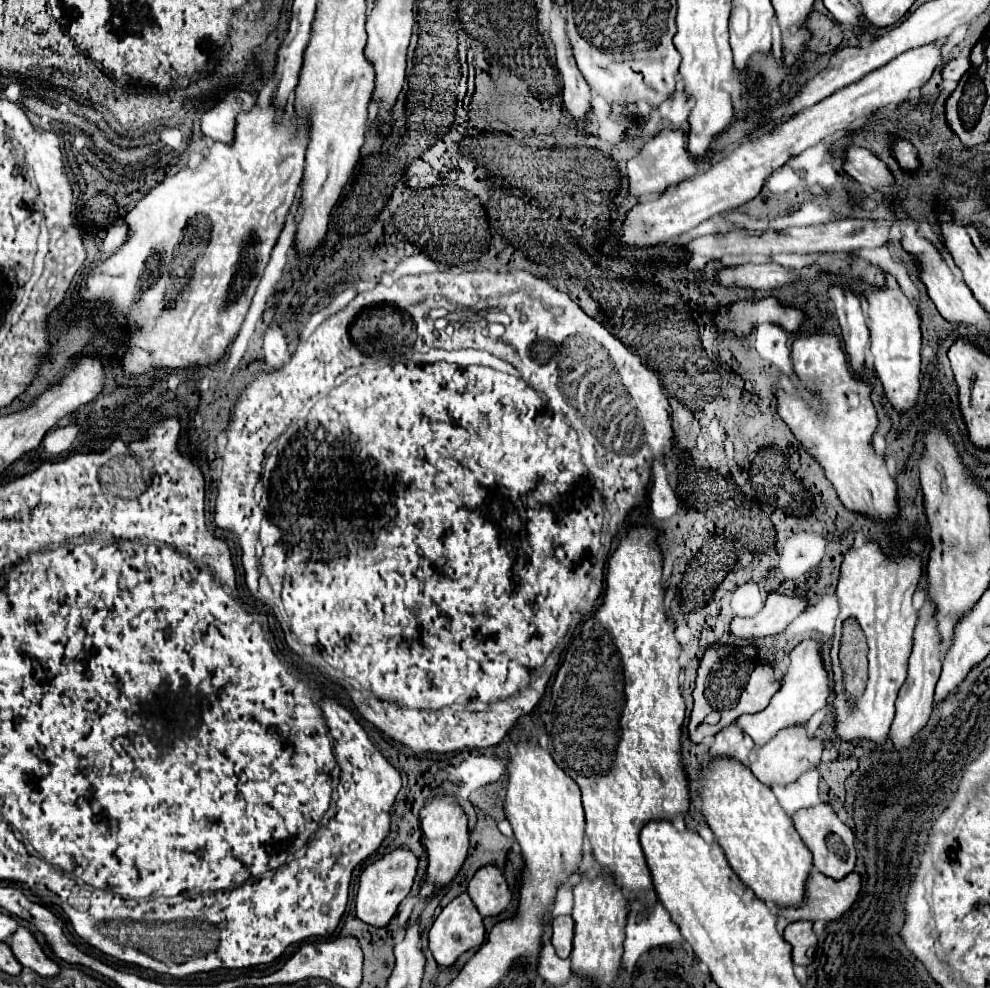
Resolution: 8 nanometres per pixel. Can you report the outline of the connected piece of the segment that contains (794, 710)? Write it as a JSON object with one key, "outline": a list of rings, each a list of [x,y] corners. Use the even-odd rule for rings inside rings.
{"outline":[[[803,640],[789,654],[789,664],[781,672],[779,690],[773,694],[769,706],[761,712],[739,716],[735,724],[741,730],[745,730],[745,734],[749,734],[757,746],[763,746],[765,742],[775,738],[781,730],[805,724],[817,710],[821,710],[827,704],[827,698],[829,698],[829,682],[819,656],[819,644],[815,640]]]}

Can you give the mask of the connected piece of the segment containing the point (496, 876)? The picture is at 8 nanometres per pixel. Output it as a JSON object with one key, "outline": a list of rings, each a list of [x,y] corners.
{"outline":[[[493,864],[481,866],[475,872],[475,876],[469,880],[467,892],[481,916],[497,916],[513,898],[501,870]]]}

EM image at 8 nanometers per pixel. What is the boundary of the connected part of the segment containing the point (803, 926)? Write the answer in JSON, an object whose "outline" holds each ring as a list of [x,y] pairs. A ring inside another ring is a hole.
{"outline":[[[799,920],[791,922],[785,932],[785,940],[793,946],[793,962],[799,966],[809,966],[813,962],[815,950],[817,950],[817,936],[813,932],[813,924]]]}

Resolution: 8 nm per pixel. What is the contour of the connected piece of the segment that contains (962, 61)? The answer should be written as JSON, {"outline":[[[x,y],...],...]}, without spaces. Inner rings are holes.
{"outline":[[[953,58],[949,62],[943,64],[941,76],[945,84],[957,84],[961,80],[961,76],[967,72],[969,68],[969,60],[967,58]]]}

